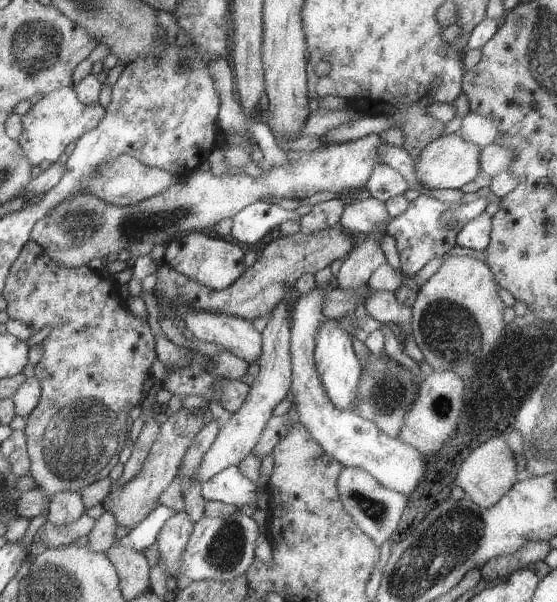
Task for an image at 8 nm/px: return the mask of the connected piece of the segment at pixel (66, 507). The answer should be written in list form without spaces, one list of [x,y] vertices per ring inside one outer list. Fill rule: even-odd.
[[[66,490],[50,496],[48,520],[54,524],[70,524],[84,515],[84,504],[79,492]]]

